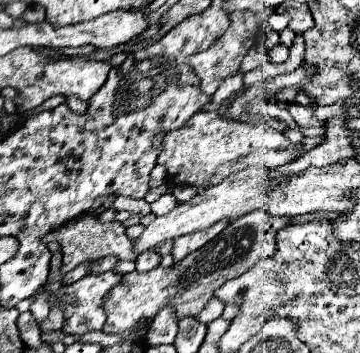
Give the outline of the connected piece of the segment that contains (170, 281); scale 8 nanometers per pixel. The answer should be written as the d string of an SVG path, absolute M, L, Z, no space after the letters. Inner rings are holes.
M260 208L236 218L208 246L204 246L196 254L190 254L186 260L182 260L180 264L174 264L172 268L160 266L146 274L136 270L126 274L124 282L120 282L120 286L116 286L108 294L108 298L104 298L104 310L106 310L104 332L116 334L116 332L132 330L140 320L152 320L156 312L166 304L176 306L178 320L186 316L198 316L208 304L208 300L212 298L214 290L218 290L226 280L244 274L256 262L270 258L276 252L276 234L288 224L290 224L290 218L270 216L264 208Z

